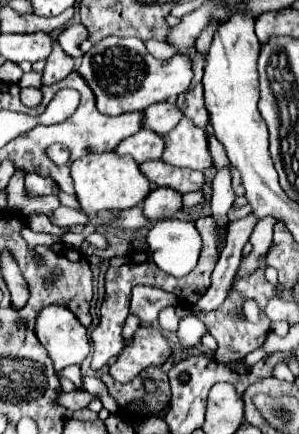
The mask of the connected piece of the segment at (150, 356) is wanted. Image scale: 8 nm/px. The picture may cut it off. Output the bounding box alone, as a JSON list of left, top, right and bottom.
[110,326,170,382]

